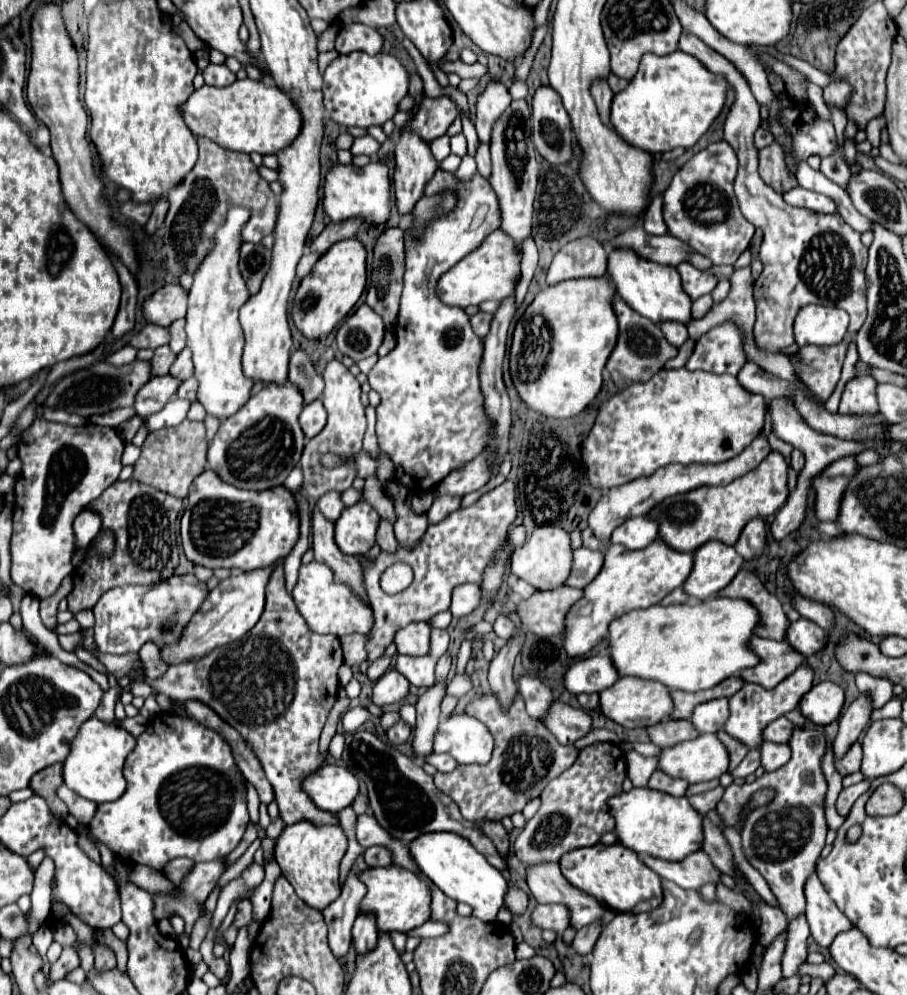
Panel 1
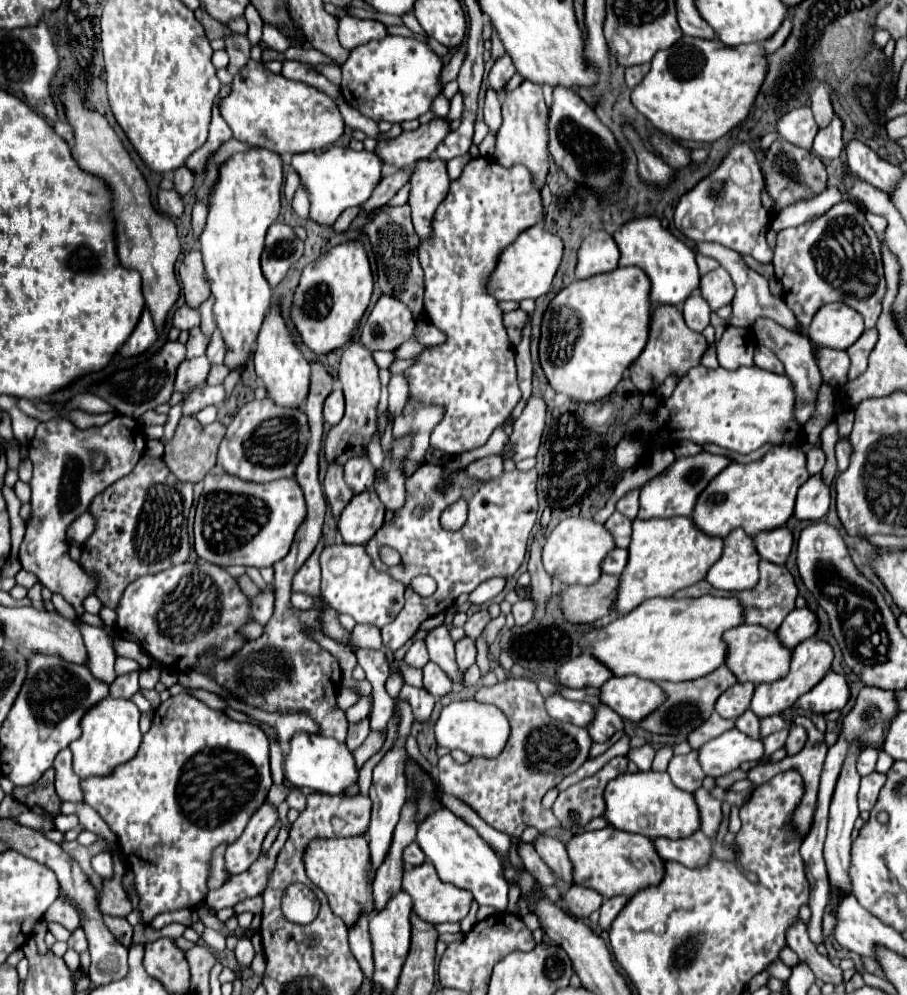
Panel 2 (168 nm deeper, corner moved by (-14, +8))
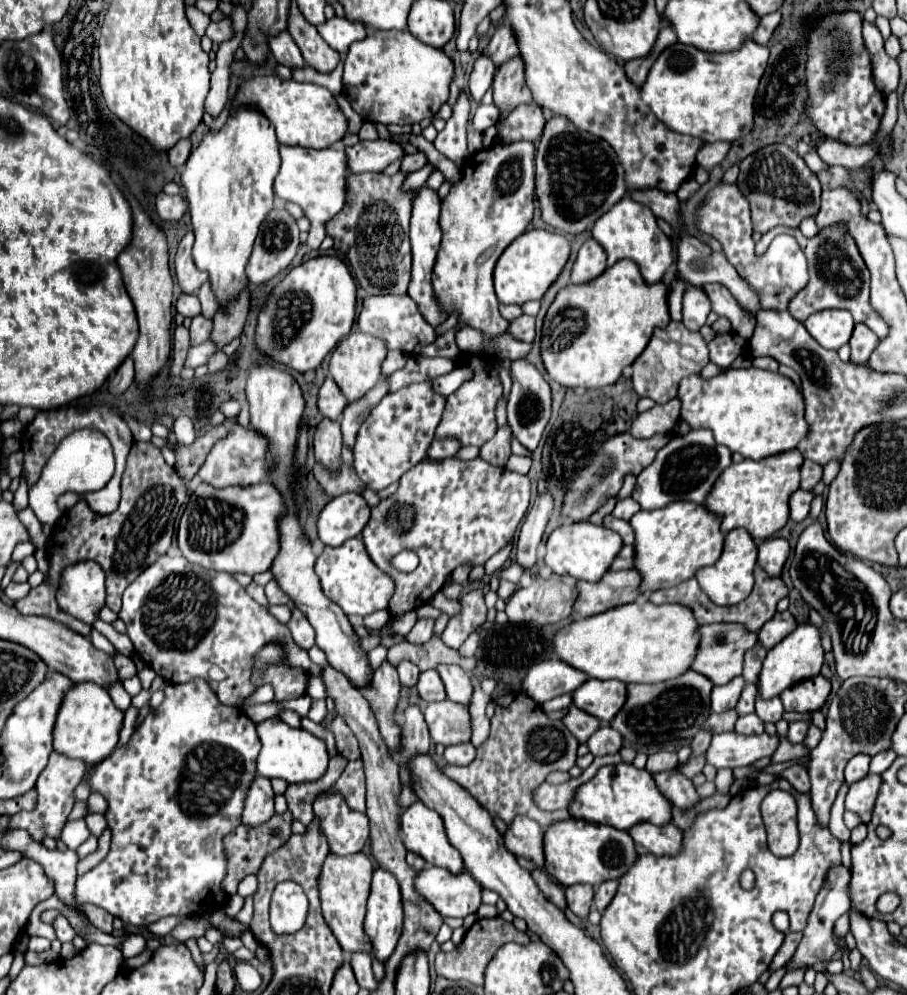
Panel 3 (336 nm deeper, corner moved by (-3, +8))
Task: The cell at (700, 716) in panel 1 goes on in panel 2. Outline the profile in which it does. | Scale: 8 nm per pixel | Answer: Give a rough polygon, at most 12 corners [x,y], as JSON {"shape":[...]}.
{"shape":[[736,683],[716,701],[724,719],[736,719],[750,707],[754,683]]}

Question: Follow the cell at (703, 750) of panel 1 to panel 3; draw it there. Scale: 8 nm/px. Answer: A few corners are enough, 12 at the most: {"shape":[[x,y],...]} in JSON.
{"shape":[[713,735],[705,761],[715,769],[771,757],[779,737]]}

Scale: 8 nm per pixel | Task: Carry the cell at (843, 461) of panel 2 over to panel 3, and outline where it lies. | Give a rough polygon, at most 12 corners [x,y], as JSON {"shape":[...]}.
{"shape":[[765,369],[689,375],[691,429],[749,459],[809,435],[799,389]]}

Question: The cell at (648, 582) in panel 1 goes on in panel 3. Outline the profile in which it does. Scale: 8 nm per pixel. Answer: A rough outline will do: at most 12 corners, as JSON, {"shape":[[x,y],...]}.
{"shape":[[695,503],[637,511],[639,593],[675,587],[723,551]]}

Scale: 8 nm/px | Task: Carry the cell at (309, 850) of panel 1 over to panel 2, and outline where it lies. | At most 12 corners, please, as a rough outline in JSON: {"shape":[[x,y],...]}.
{"shape":[[364,835],[314,839],[308,879],[354,927],[374,911]]}

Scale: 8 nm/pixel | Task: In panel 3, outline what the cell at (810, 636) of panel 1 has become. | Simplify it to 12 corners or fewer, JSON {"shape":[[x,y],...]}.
{"shape":[[791,611],[775,613],[757,633],[759,645],[773,649],[797,621]]}

